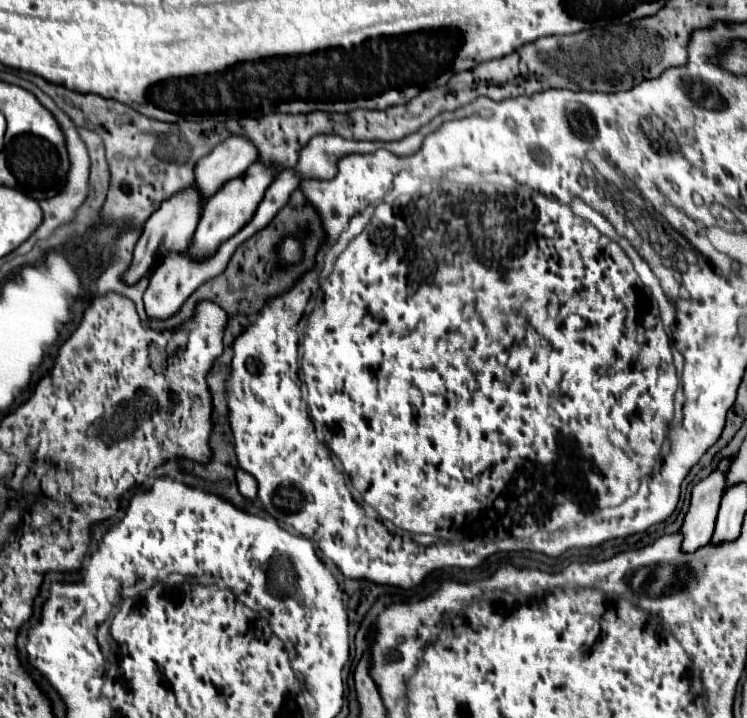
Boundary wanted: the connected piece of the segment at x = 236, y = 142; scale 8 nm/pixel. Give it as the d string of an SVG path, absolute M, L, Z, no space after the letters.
M231 135L219 143L207 157L199 159L195 165L195 183L199 197L207 201L215 195L227 181L243 175L249 165L257 161L257 149L247 137Z

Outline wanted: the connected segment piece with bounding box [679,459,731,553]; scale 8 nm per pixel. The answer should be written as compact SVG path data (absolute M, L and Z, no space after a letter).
M731 459L721 461L717 471L713 471L707 479L703 479L693 487L691 507L679 529L679 533L683 535L683 543L681 543L683 553L693 553L711 541L719 503L723 497L727 463L731 463Z

